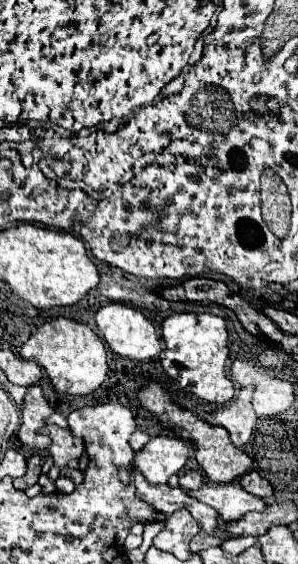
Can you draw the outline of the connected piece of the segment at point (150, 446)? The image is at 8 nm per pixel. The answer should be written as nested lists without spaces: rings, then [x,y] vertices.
[[[176,436],[152,438],[134,458],[134,468],[150,484],[166,484],[170,476],[178,474],[188,460],[186,444]]]

